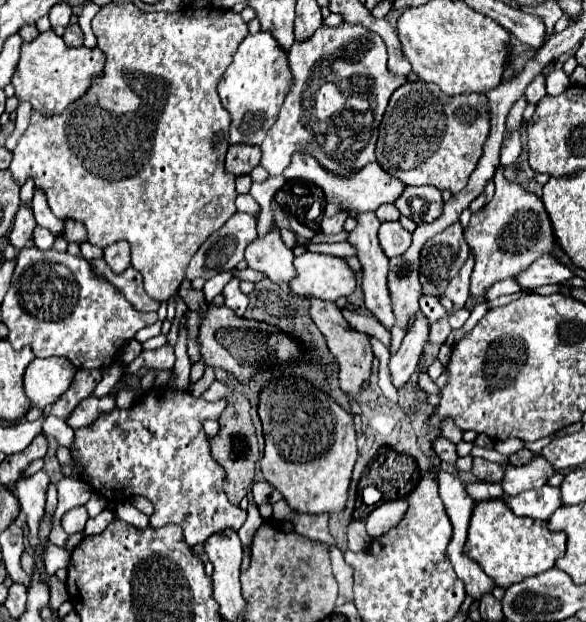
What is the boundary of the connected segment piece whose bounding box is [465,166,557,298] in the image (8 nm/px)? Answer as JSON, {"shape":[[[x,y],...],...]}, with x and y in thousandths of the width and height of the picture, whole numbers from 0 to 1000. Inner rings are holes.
{"shape":[[[858,267],[848,270],[841,293],[848,299],[845,318],[824,338],[804,347],[800,367],[794,370],[794,386],[811,405],[811,431],[804,441],[804,476],[811,479],[824,479],[828,466],[841,453],[875,447],[923,408],[937,408],[944,399],[951,399],[923,318],[896,309],[882,293],[865,293],[858,283]]]}

